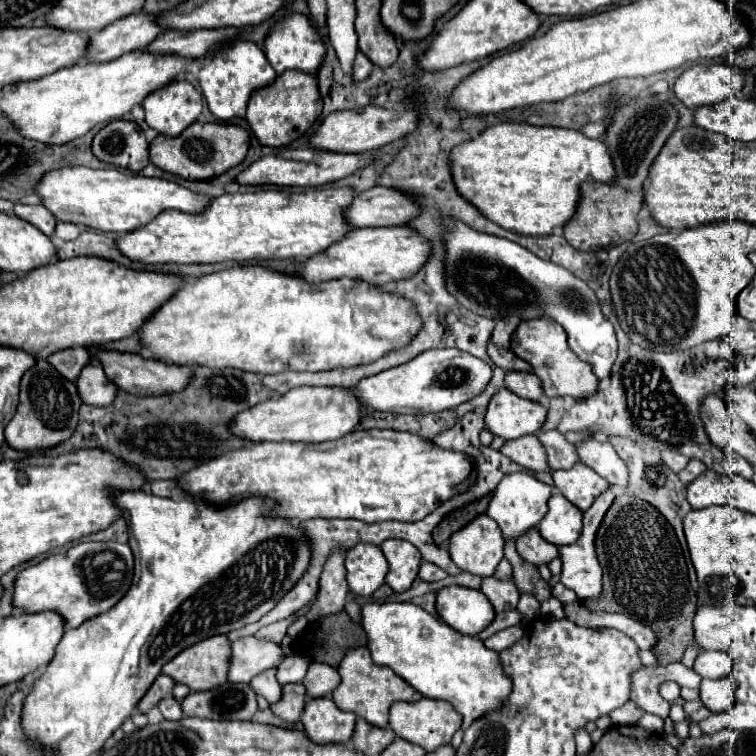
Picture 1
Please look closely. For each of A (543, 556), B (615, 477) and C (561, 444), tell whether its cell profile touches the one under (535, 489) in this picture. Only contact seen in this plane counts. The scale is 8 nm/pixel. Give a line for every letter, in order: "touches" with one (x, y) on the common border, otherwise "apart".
A: touches (525, 532)
B: apart
C: apart

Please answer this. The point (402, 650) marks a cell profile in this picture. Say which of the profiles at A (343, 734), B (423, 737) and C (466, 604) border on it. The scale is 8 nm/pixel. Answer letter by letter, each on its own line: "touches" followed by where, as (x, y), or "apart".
A: apart
B: touches (450, 704)
C: touches (455, 629)

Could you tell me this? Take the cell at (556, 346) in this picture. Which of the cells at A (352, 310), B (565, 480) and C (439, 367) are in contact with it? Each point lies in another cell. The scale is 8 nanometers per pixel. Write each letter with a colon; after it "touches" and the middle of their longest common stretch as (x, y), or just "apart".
A: apart
B: apart
C: apart

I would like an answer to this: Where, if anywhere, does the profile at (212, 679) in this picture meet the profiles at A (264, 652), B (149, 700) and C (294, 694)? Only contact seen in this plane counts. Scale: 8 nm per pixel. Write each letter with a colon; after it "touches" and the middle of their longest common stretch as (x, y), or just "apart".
A: touches (231, 660)
B: touches (169, 677)
C: apart

